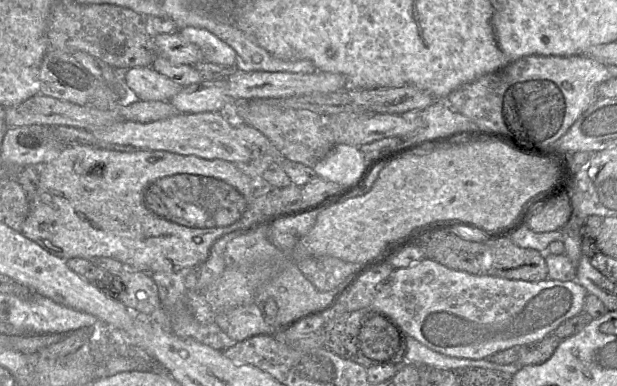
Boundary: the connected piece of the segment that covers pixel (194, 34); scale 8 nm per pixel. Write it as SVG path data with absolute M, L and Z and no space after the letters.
M185 27L179 30L179 34L200 48L204 62L229 67L236 66L235 50L210 31Z

